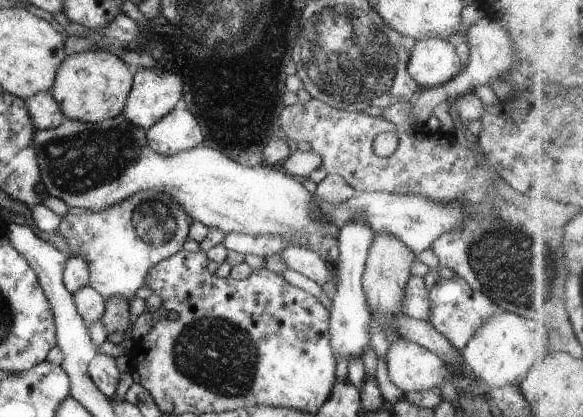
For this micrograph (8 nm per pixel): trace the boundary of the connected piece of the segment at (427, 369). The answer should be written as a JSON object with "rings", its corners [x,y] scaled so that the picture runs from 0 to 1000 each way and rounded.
{"rings":[[[683,811],[669,823],[660,856],[672,918],[693,940],[736,935],[763,918],[765,873],[714,820]]]}

